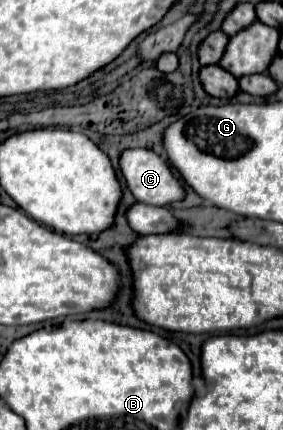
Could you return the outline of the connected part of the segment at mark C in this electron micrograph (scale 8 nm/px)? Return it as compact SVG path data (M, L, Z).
M127 148L119 156L125 184L137 202L165 206L183 198L183 188L161 156L145 148Z

